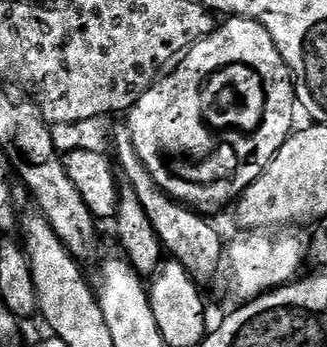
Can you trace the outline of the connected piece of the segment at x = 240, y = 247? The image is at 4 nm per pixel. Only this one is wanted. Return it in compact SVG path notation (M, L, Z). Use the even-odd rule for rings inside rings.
M249 233L228 244L224 274L229 274L229 287L241 301L257 299L260 295L294 282L302 274L301 266L307 256L307 243L293 233Z

